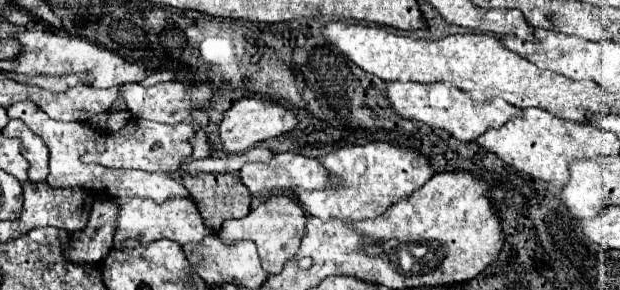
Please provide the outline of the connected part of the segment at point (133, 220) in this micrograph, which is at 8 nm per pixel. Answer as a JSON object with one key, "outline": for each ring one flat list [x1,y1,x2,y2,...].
{"outline":[[131,199,127,203,119,203,117,211,117,229,115,229,115,249,123,249,125,241,137,241,141,245,149,245,159,239,171,239,179,245,201,241,205,235,209,235,211,229,203,225,203,219,199,217,197,205,187,199,171,199,165,203,155,203,151,199]]}

